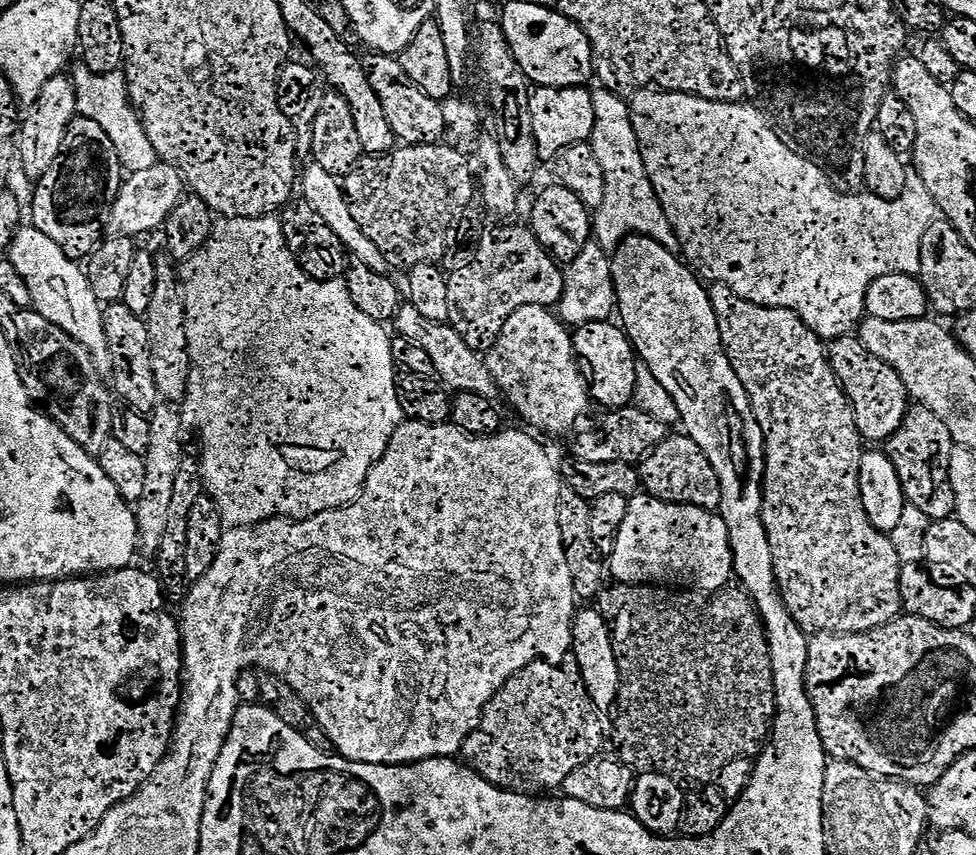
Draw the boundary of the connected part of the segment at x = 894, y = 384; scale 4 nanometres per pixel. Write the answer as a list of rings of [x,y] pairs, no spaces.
[[[855,335],[844,336],[833,344],[829,343],[826,351],[828,362],[852,404],[861,437],[865,441],[891,440],[910,411],[910,397],[902,378],[898,378],[889,364],[884,364],[878,357],[869,354]]]

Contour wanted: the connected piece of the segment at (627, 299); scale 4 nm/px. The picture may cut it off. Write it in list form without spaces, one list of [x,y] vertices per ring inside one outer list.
[[[639,234],[625,236],[611,257],[612,283],[614,296],[618,301],[618,312],[620,308],[620,316],[624,319],[622,327],[627,332],[639,359],[648,360],[644,361],[648,371],[657,373],[661,384],[680,380],[696,388],[704,366],[716,366],[718,370],[730,370],[734,367],[734,360],[721,347],[720,320],[716,317],[709,289],[706,284],[704,288],[703,282],[695,276],[697,273],[687,263],[684,265],[675,256],[676,254],[673,249],[665,248],[659,240],[653,237]]]

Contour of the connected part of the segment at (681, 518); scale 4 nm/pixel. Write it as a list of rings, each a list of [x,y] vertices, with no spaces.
[[[641,494],[629,499],[626,522],[622,522],[622,530],[618,530],[618,538],[614,542],[614,550],[607,553],[606,568],[620,584],[632,586],[637,583],[640,568],[648,576],[689,576],[696,580],[695,587],[705,593],[716,592],[729,583],[734,576],[734,553],[728,530],[728,523],[723,515],[707,508],[695,508],[691,502],[671,502],[663,504],[660,500],[648,500]]]

